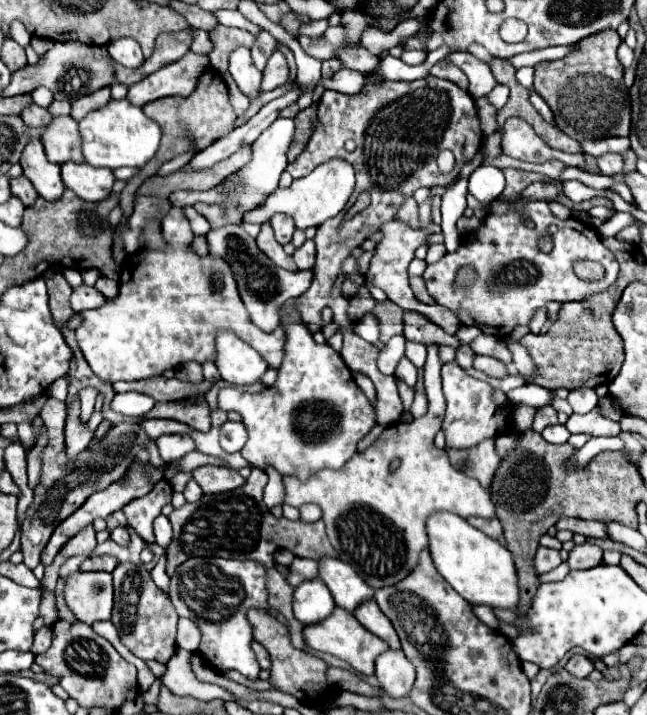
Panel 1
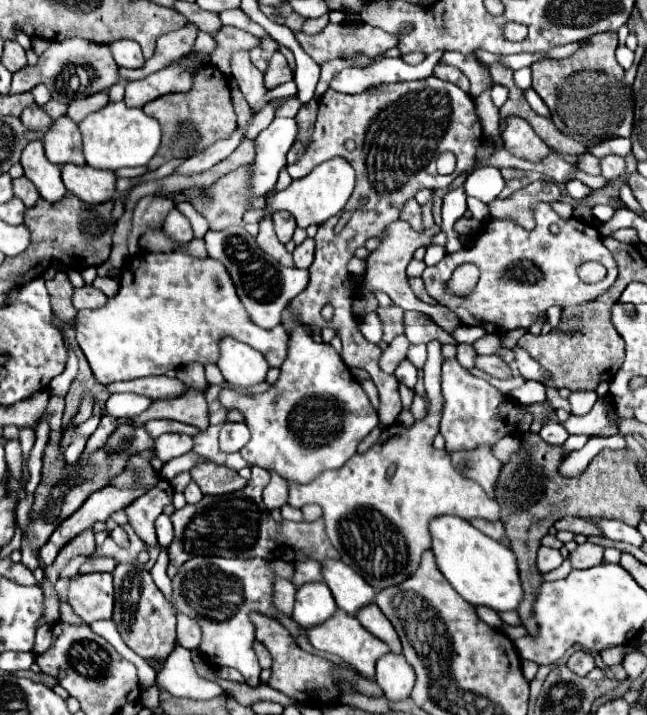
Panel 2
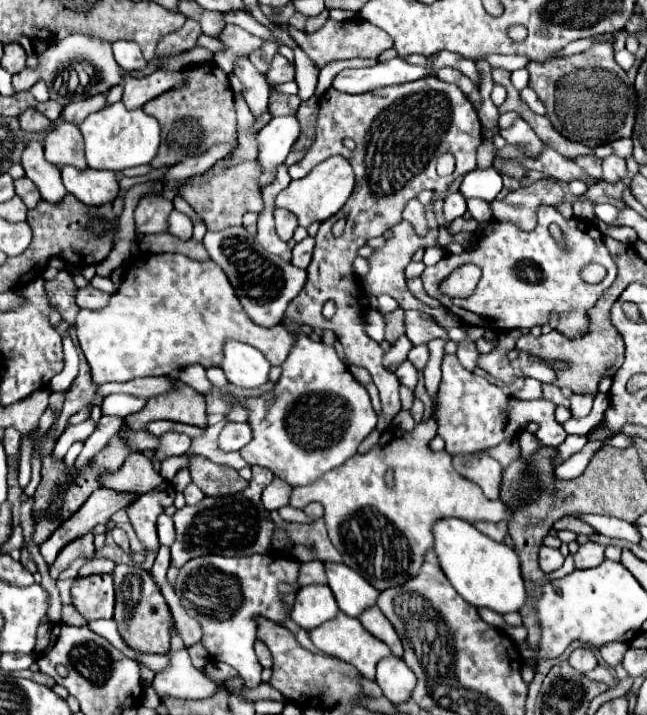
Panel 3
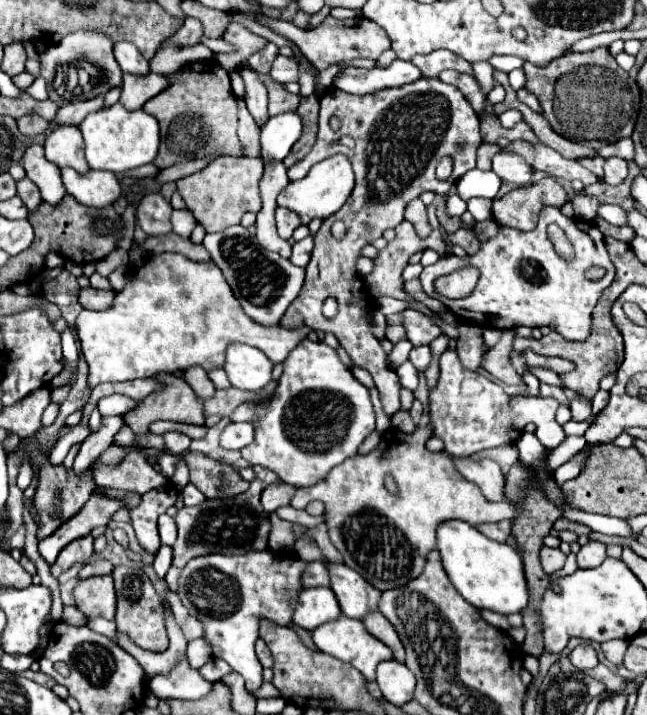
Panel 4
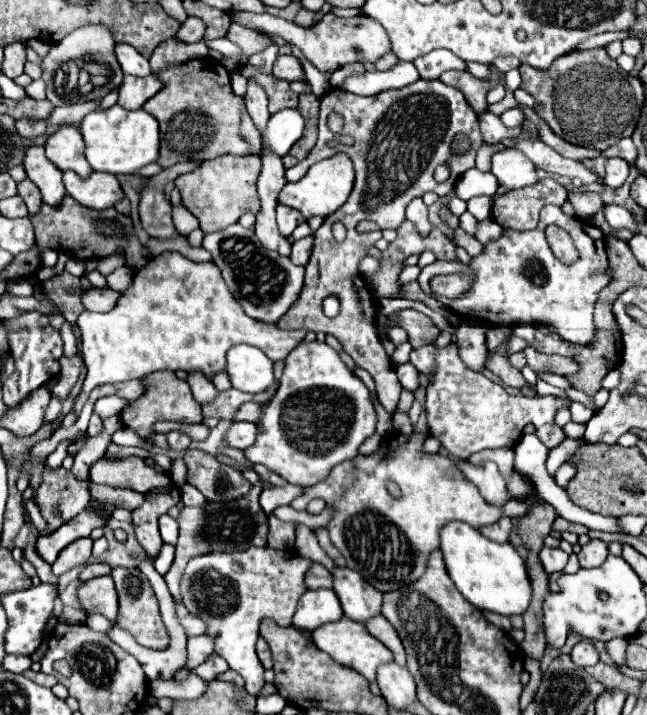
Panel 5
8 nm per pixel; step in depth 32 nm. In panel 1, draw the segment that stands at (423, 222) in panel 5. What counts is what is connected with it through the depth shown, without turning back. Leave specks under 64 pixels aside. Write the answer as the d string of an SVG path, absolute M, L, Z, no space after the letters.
M406 198L406 200L402 202L402 206L398 208L398 212L396 212L394 220L404 222L404 224L408 224L408 226L413 229L420 229L418 208L416 208L416 206L418 206L418 204L416 204L416 200L414 200L414 198Z

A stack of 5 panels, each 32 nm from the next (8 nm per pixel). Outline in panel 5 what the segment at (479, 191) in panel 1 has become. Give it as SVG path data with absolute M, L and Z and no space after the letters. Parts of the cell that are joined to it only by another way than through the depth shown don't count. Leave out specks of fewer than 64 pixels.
M478 168L468 170L456 184L456 196L462 200L470 200L474 196L496 196L498 180L492 172L480 172Z

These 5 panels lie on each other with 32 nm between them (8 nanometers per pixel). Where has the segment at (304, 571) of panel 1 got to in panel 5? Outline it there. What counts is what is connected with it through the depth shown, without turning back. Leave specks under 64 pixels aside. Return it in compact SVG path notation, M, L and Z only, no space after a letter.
M314 562L304 576L304 582L308 588L332 588L332 574L322 564Z

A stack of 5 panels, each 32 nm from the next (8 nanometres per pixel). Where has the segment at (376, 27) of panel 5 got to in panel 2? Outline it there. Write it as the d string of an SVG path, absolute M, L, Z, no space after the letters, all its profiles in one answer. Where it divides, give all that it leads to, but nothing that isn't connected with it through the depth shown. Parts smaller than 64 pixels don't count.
M328 24L326 30L316 36L296 32L296 40L308 56L322 64L326 60L352 56L356 52L364 52L370 58L378 58L386 50L396 46L398 38L396 34L388 34L368 24L362 24L360 28L352 28L346 24Z

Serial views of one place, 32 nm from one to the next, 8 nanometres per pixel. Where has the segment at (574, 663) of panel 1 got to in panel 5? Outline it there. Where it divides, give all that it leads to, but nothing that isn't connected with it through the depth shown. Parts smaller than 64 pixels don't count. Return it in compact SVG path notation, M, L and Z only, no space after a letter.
M588 640L578 642L578 644L572 648L570 658L572 658L572 662L576 662L576 666L580 666L580 668L588 668L588 666L598 664L598 652L596 652L596 648L592 646L592 642L588 642Z

